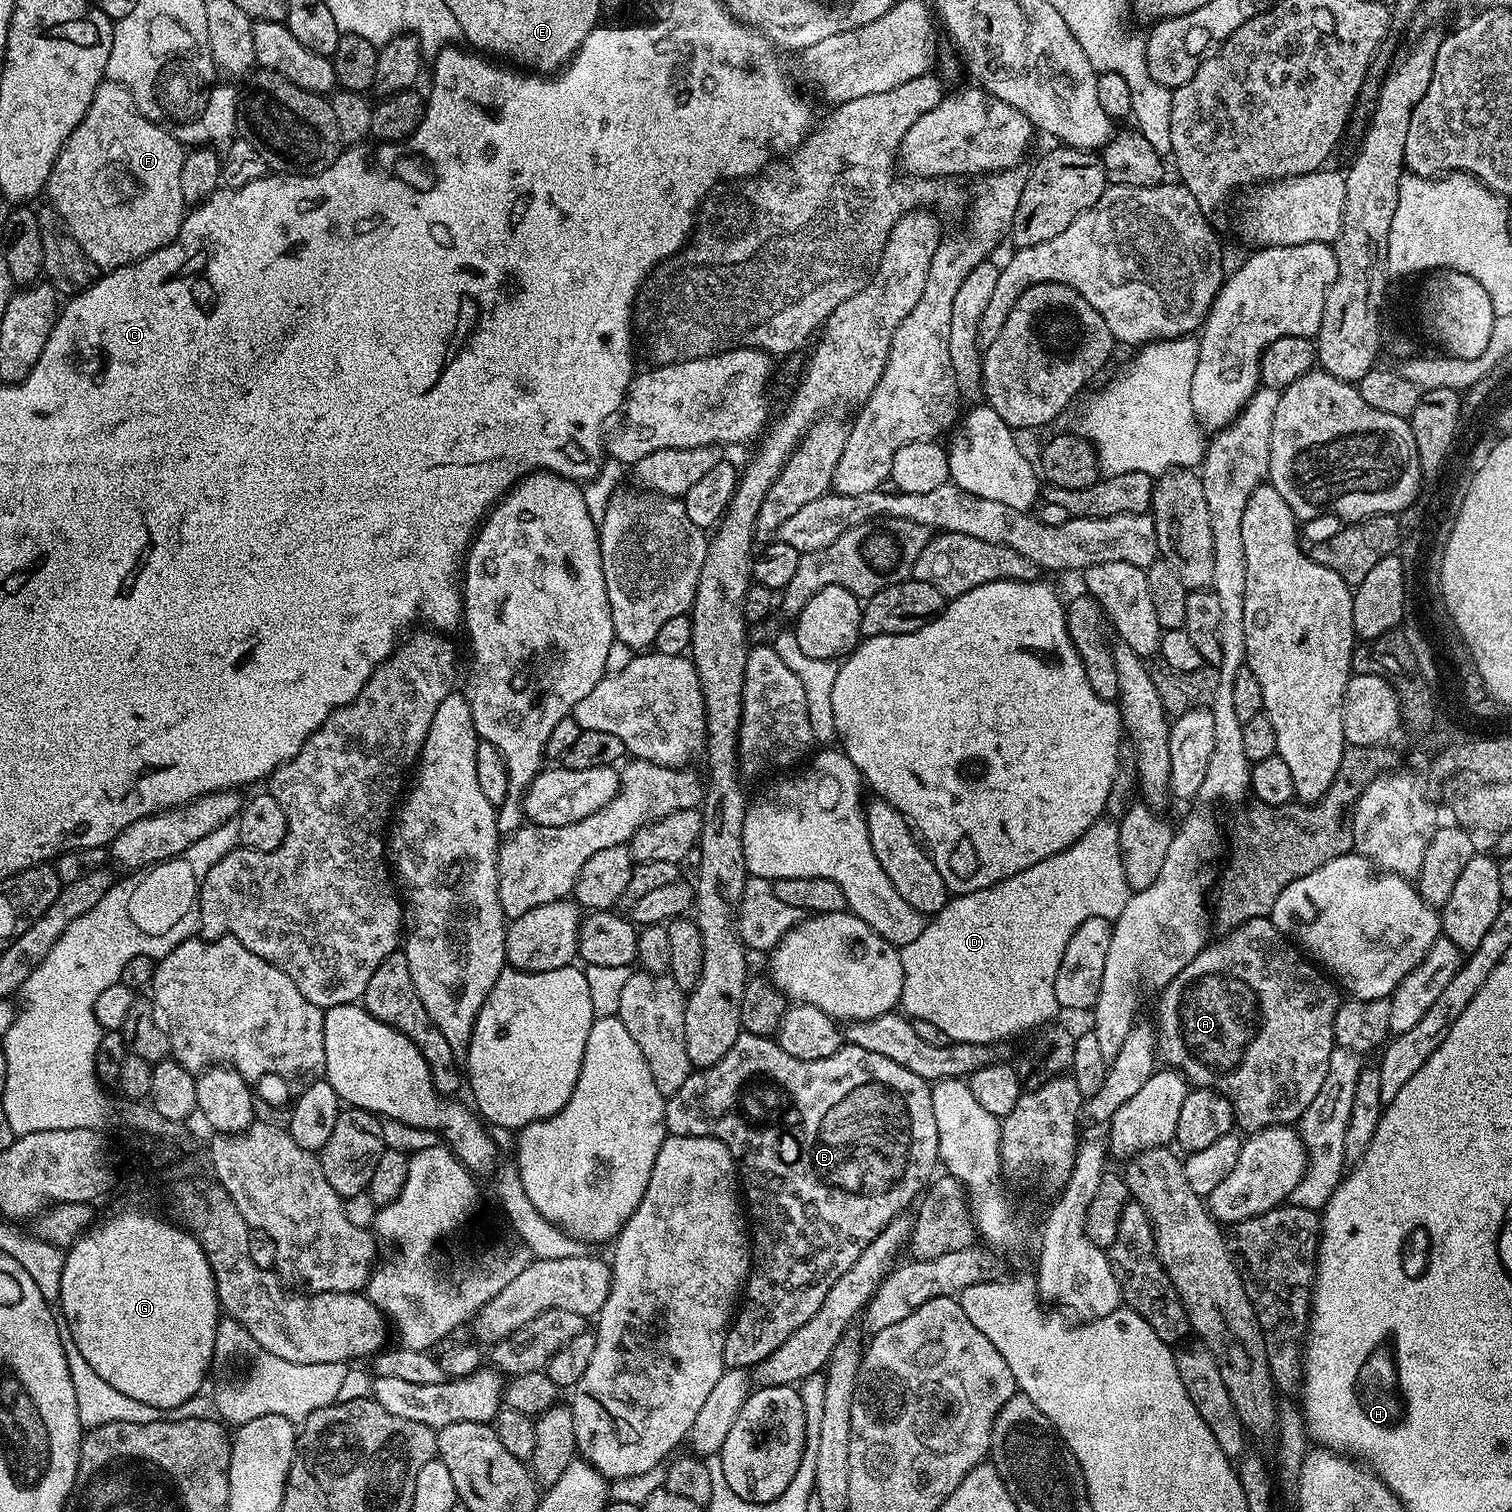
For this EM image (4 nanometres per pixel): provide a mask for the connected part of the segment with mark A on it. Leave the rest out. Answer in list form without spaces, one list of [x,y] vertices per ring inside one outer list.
[[[1259,916],[1246,922],[1240,928],[1231,929],[1225,936],[1228,936],[1225,940],[1205,946],[1196,955],[1194,962],[1190,962],[1190,966],[1186,966],[1186,970],[1179,972],[1159,993],[1160,1001],[1156,1004],[1156,1020],[1154,1019],[1156,1050],[1159,1059],[1163,1063],[1165,1060],[1168,1063],[1165,1065],[1169,1069],[1179,1072],[1189,1085],[1212,1088],[1215,1092],[1221,1092],[1232,1103],[1232,1112],[1236,1116],[1235,1127],[1245,1128],[1245,1133],[1251,1134],[1261,1132],[1264,1128],[1295,1125],[1300,1115],[1310,1106],[1310,1102],[1314,1102],[1318,1090],[1322,1090],[1322,1082],[1326,1082],[1326,1070],[1330,1070],[1330,1054],[1336,1047],[1334,1014],[1338,1014],[1338,1006],[1342,1003],[1341,993],[1337,985],[1315,963],[1307,964],[1299,956],[1301,953],[1272,925],[1271,919]]]

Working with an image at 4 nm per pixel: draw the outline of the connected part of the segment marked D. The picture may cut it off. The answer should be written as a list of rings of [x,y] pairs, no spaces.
[[[1115,819],[1095,820],[1090,826],[1090,830],[1086,830],[1086,834],[1082,834],[1078,838],[1078,842],[1071,844],[1064,852],[1054,854],[1050,858],[1006,878],[1000,884],[983,888],[977,892],[962,892],[953,895],[949,899],[948,905],[925,923],[922,934],[918,934],[918,938],[914,938],[914,942],[910,942],[900,949],[904,981],[902,982],[899,1007],[902,1009],[903,1015],[912,1020],[930,1022],[932,1025],[938,1026],[938,1030],[942,1030],[942,1034],[946,1034],[949,1042],[987,1044],[989,1046],[999,1045],[999,1040],[1008,1040],[1026,1028],[1036,1030],[1045,1024],[1053,1023],[1059,1017],[1056,1015],[1061,1015],[1062,1012],[1058,998],[1054,998],[1054,978],[1058,978],[1058,966],[1062,966],[1062,954],[1066,954],[1066,944],[1070,942],[1074,930],[1078,930],[1078,926],[1082,926],[1082,922],[1086,922],[1086,918],[1106,918],[1115,922],[1118,914],[1122,914],[1122,910],[1126,910],[1130,889],[1126,882],[1126,874],[1122,870],[1119,833],[1120,825]]]

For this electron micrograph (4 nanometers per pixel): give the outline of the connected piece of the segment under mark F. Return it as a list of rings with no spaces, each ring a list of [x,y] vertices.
[[[105,78],[98,90],[94,90],[90,110],[86,110],[82,122],[78,122],[70,138],[66,138],[54,162],[54,170],[50,170],[46,196],[52,199],[49,200],[51,207],[66,218],[70,234],[78,238],[78,246],[90,254],[97,269],[111,270],[135,264],[154,254],[154,250],[171,244],[180,235],[186,215],[180,182],[185,151],[185,145],[175,140],[164,125],[155,124],[137,112],[134,98],[126,86]]]

